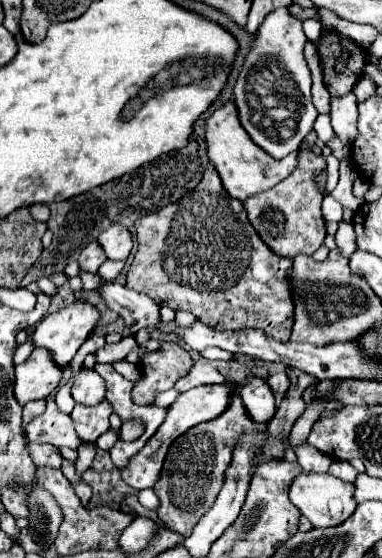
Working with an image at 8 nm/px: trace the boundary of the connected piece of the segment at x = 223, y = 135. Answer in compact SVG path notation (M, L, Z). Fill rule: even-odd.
M227 102L223 108L211 114L211 118L207 120L205 136L207 136L207 146L209 146L209 160L217 168L223 188L237 200L247 200L249 196L267 192L269 188L279 184L297 168L299 152L291 152L287 158L275 160L269 154L265 154L259 146L253 144L253 140L241 128L241 122L237 118L237 108L233 102Z

